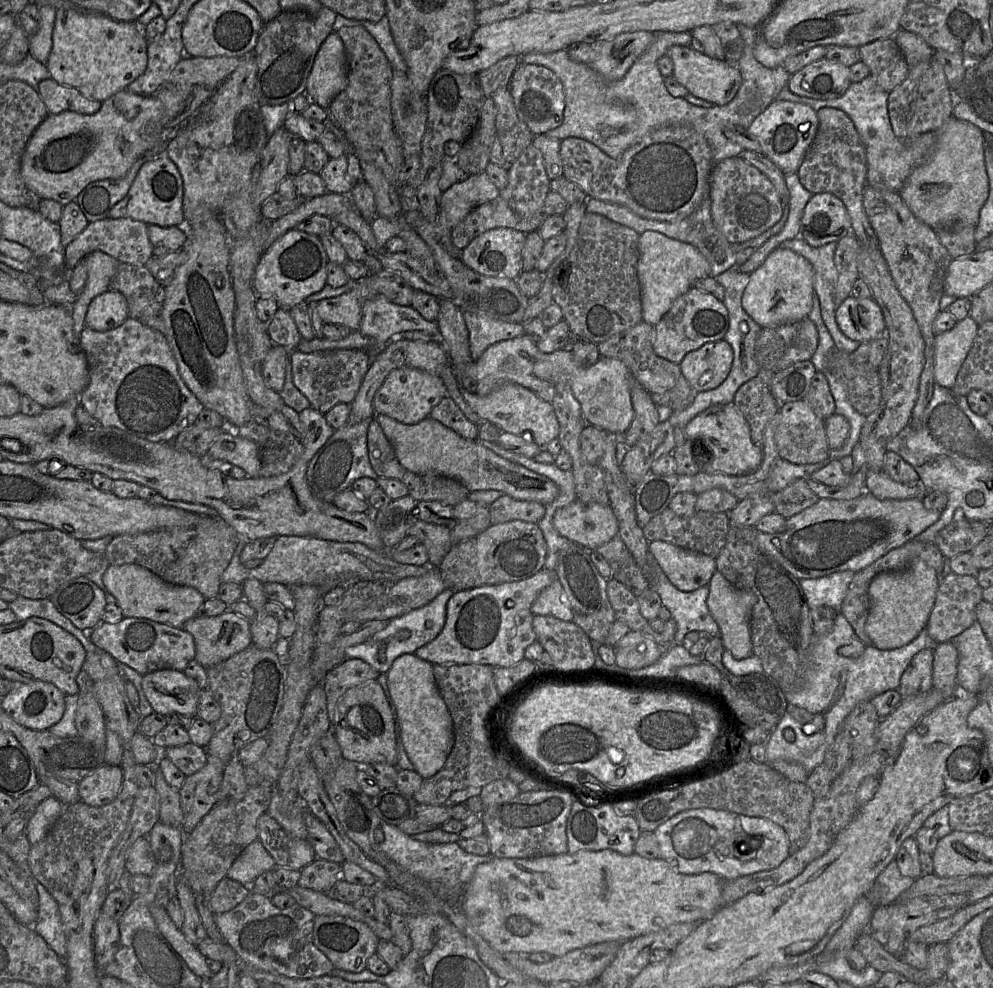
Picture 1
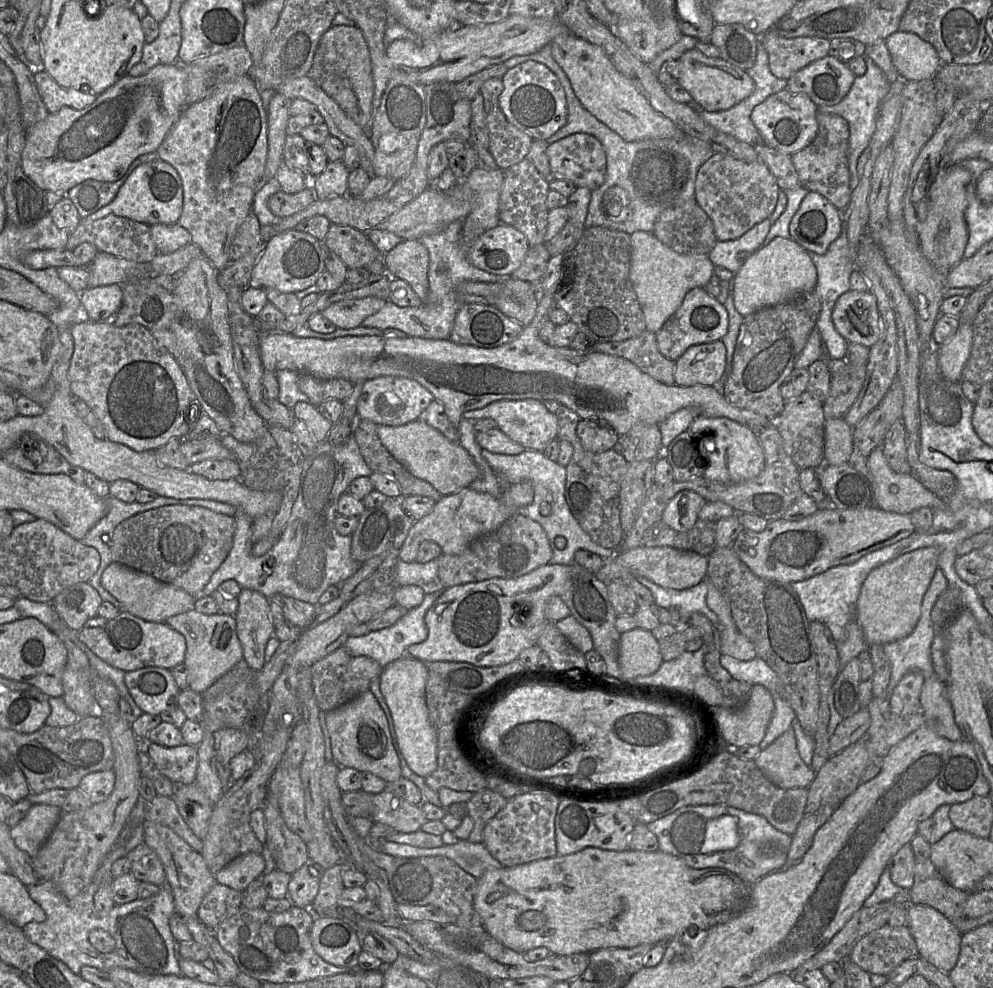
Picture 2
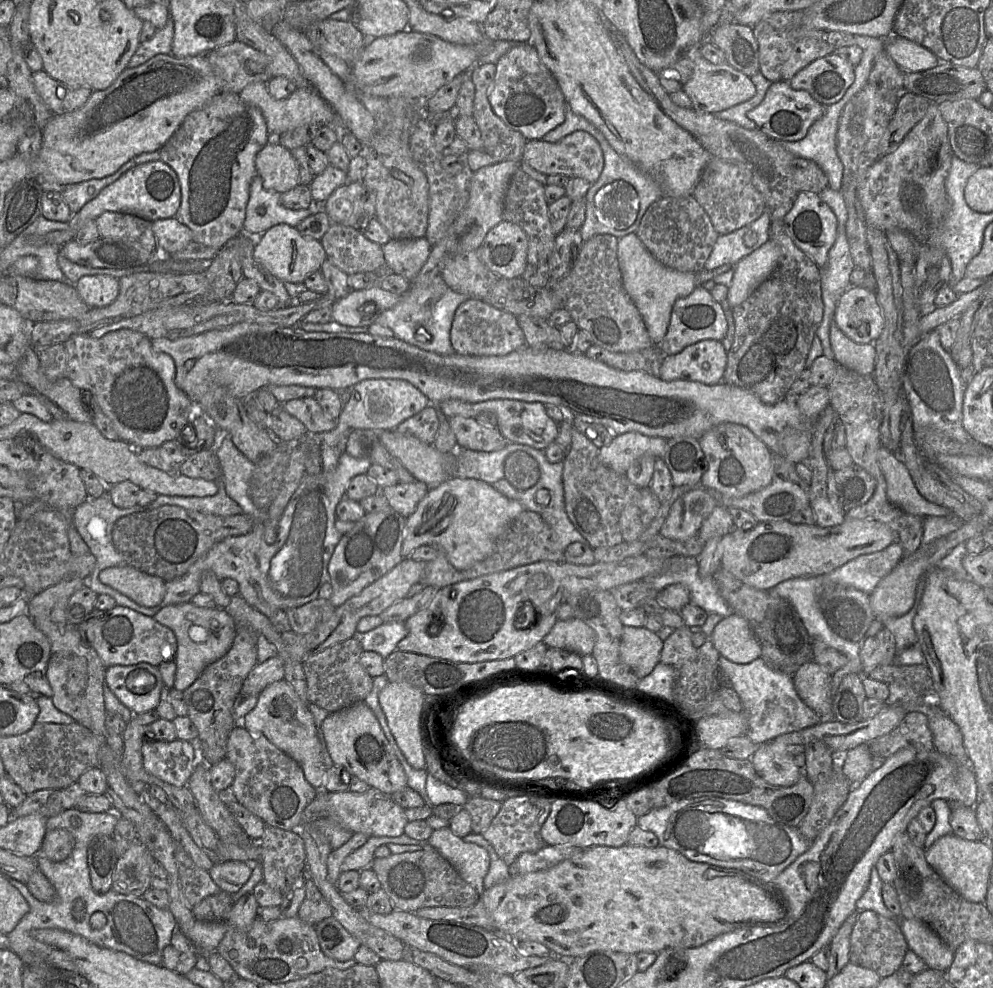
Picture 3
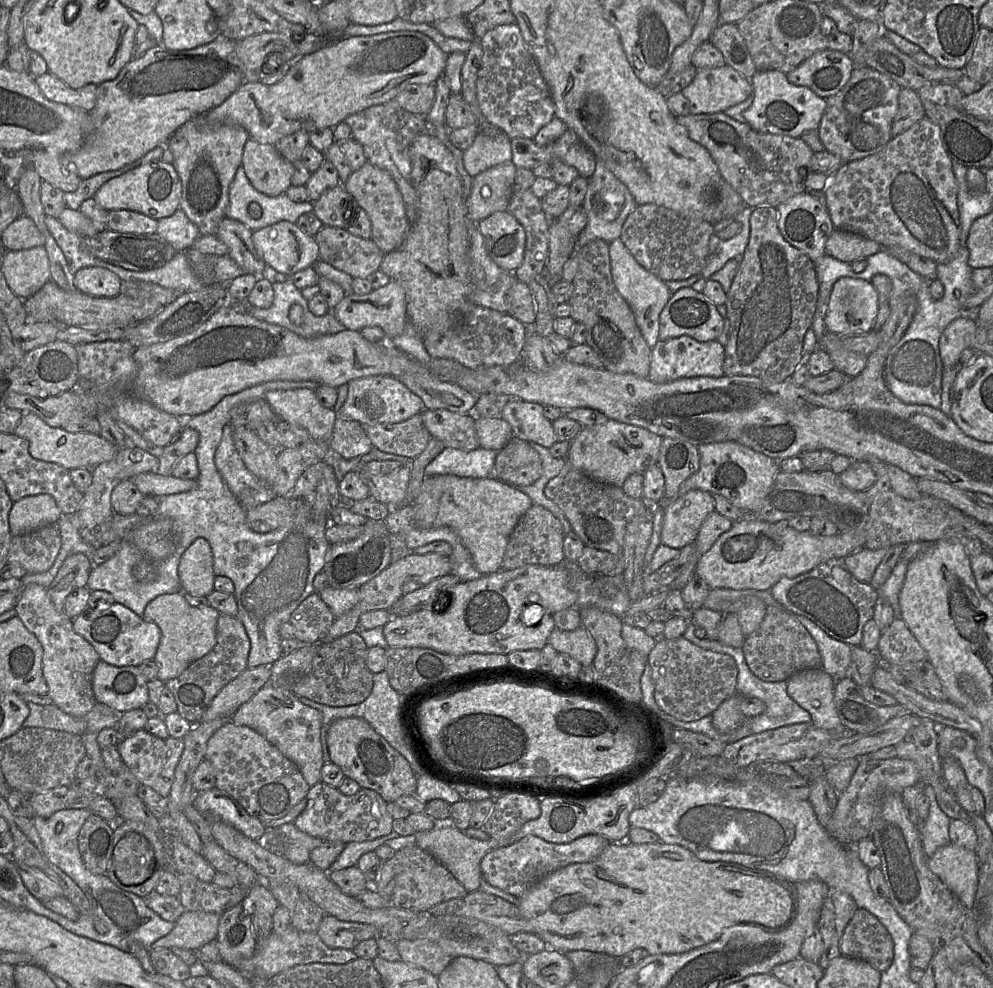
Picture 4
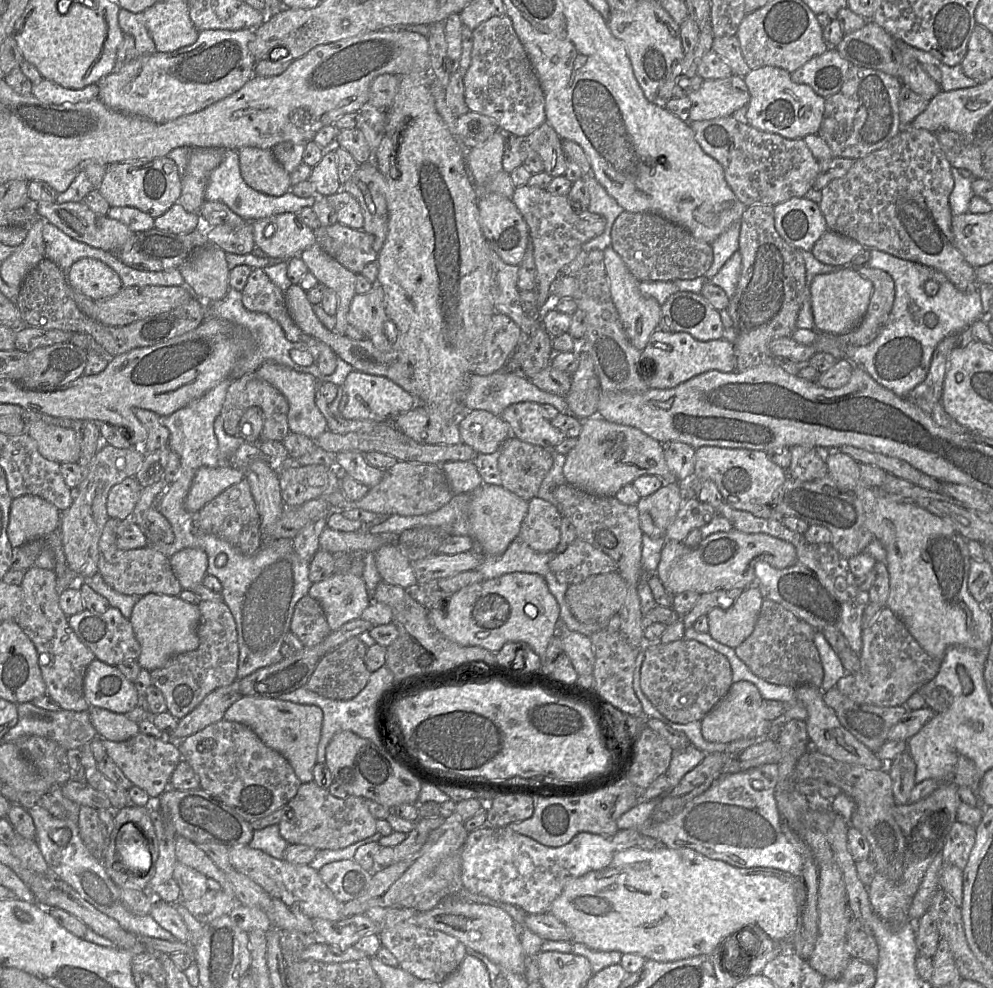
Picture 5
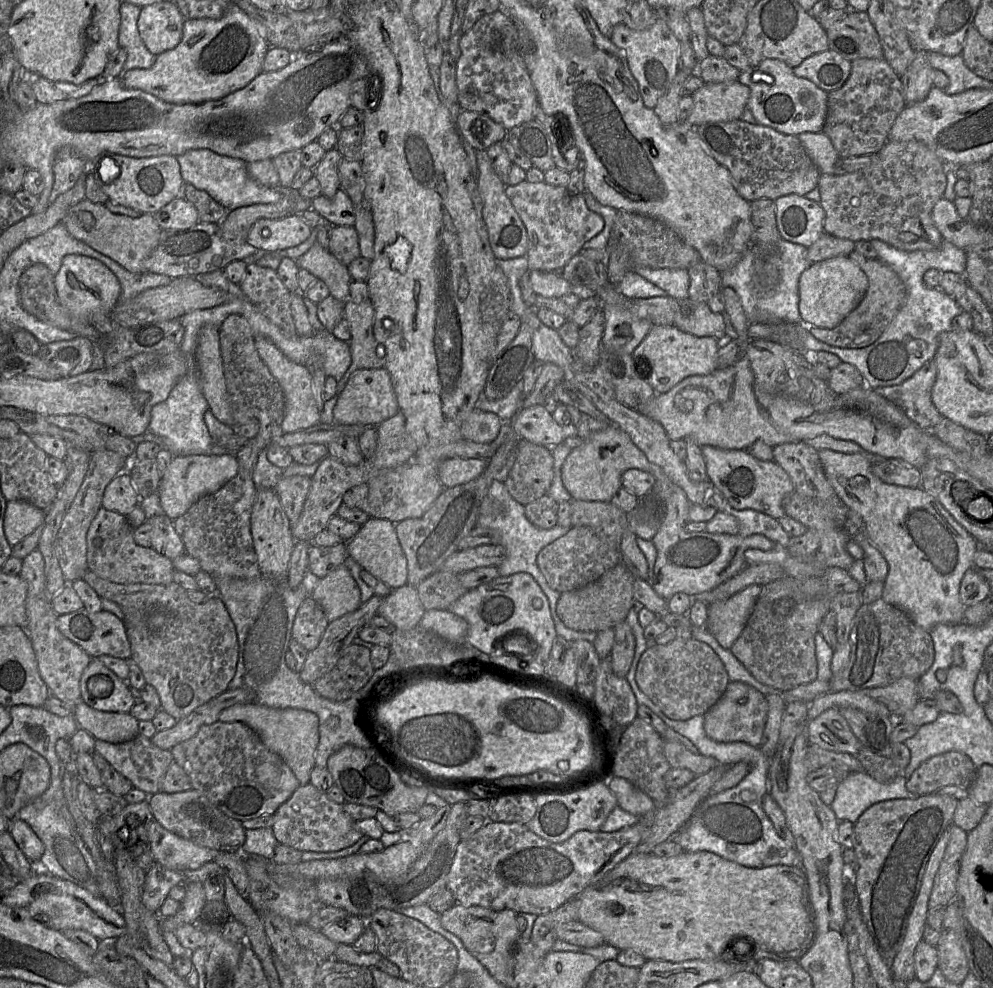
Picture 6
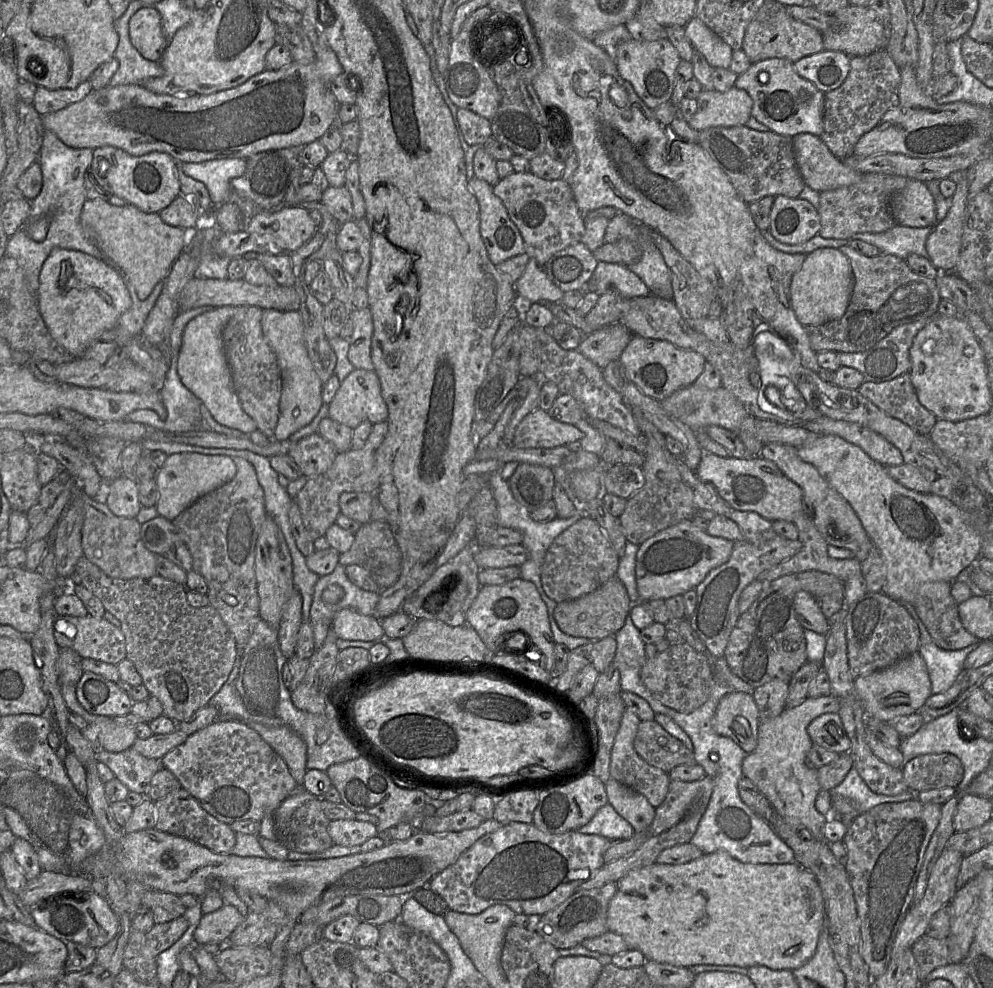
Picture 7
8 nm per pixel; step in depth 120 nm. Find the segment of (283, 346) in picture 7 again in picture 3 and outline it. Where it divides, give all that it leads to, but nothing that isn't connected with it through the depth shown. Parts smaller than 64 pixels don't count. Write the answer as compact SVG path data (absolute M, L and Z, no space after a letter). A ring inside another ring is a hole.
M314 397L293 399L280 406L300 420L306 427L307 433L327 432L336 426L337 420L328 416Z

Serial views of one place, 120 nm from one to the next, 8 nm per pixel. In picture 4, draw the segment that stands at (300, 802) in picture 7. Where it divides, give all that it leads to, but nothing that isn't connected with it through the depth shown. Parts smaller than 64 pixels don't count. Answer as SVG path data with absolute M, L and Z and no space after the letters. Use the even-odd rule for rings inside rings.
M320 781L310 786L305 801L305 809L293 823L301 831L323 841L363 842L392 832L394 819L387 811L387 802L373 790L361 788L356 794L347 796L338 788Z

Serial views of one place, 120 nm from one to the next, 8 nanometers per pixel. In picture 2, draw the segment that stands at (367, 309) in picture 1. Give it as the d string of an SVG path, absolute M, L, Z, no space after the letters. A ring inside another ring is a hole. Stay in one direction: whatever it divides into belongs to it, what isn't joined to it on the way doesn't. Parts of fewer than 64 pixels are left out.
M455 221L439 233L421 237L429 253L429 303L422 303L418 307L400 307L393 302L387 303L376 313L368 316L362 322L365 327L385 330L395 328L403 331L409 337L426 339L450 339L456 314L461 307L456 295L456 287L464 281L498 282L508 276L492 274L472 265L467 258L467 251L471 244L462 239L462 222Z

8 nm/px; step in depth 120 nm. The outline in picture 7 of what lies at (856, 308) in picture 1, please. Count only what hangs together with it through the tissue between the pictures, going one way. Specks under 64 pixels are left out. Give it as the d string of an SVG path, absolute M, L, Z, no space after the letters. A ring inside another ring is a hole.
M837 248L817 249L806 256L791 281L790 304L804 326L818 326L841 318L847 310L854 284L850 261Z

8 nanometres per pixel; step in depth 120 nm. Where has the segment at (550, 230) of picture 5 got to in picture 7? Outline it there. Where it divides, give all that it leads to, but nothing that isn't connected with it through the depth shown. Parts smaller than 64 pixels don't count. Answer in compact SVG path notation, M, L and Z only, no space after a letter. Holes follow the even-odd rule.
M516 172L500 179L493 186L494 194L503 202L509 218L524 240L526 253L543 266L555 253L581 241L585 221L565 180L545 180L532 172Z

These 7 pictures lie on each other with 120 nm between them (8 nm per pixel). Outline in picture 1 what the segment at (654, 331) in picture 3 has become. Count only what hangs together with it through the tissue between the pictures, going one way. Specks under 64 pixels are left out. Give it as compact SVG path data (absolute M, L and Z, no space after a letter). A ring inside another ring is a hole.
M656 231L639 236L637 274L641 287L642 319L655 326L670 310L673 302L688 292L697 279L710 276L710 263L693 245L669 238Z

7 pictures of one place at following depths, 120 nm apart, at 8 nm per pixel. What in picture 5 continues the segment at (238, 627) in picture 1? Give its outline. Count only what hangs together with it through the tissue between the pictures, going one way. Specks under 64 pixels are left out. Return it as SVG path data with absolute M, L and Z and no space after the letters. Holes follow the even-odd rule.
M157 593L142 595L134 605L129 621L141 648L137 661L149 672L164 666L172 656L196 650L199 646L198 605L189 603L180 596Z

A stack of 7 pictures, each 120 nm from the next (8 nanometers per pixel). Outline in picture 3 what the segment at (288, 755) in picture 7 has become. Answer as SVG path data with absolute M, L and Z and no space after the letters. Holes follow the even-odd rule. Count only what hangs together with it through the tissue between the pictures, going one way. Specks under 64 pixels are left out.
M286 680L275 681L266 686L258 694L255 707L242 718L238 725L252 734L267 738L301 766L306 780L316 790L323 790L326 767L322 761L322 748L314 716Z

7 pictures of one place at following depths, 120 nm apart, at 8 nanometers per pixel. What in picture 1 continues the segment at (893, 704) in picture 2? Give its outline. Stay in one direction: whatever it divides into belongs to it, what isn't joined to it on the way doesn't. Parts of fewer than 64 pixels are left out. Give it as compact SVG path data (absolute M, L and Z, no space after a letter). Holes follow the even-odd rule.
M921 650L911 660L901 676L898 691L903 697L910 697L932 688L932 668L934 650Z

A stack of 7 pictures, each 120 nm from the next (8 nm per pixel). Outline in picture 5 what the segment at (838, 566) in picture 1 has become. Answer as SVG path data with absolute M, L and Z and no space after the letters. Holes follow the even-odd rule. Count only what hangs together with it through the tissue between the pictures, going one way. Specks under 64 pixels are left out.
M732 529L703 538L696 546L666 540L655 574L672 596L685 591L702 595L721 589L747 589L756 586L754 569L758 561L767 562L777 569L785 569L792 566L796 560L795 547L787 541L764 533L746 534Z

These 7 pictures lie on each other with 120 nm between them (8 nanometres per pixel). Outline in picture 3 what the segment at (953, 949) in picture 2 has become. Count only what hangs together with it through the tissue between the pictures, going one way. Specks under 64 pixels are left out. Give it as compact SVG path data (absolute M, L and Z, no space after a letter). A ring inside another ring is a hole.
M900 918L900 926L910 950L914 951L928 968L946 972L953 962L955 951L924 922Z

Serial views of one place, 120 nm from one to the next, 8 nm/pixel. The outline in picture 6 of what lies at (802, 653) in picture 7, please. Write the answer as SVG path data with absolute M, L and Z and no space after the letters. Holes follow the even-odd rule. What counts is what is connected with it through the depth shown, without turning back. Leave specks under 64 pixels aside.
M828 568L820 577L795 579L783 577L762 586L761 593L741 635L729 649L760 683L788 691L817 679L815 635L825 615L830 610L830 600L840 593L859 592L862 589L856 580L840 568Z

